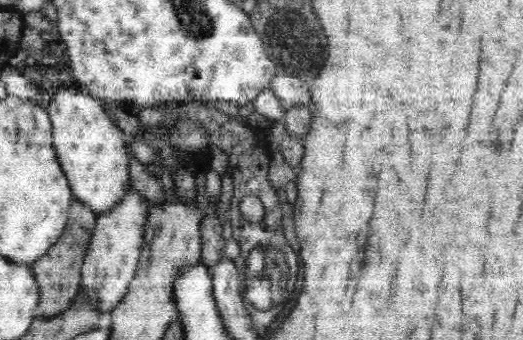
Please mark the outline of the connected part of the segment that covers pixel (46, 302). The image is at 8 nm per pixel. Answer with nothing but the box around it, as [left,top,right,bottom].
[30,200,97,319]

